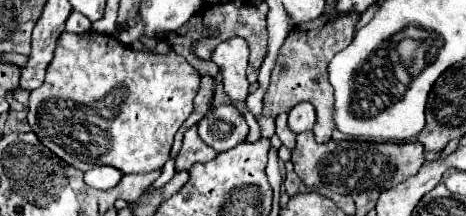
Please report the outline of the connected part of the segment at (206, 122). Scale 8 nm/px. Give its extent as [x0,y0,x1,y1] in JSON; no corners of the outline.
[198,105,248,153]

